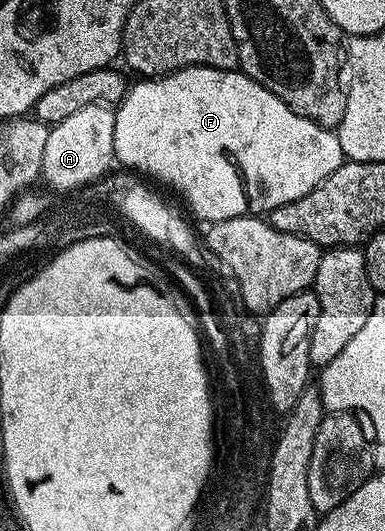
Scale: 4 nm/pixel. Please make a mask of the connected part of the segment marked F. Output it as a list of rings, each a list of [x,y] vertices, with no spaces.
[[[188,66],[182,70],[176,70],[173,74],[162,74],[160,78],[141,78],[137,83],[130,85],[125,91],[125,99],[118,102],[115,107],[115,148],[113,149],[113,157],[118,163],[122,162],[122,167],[128,168],[130,171],[136,172],[138,175],[144,176],[146,179],[154,178],[157,182],[162,182],[165,186],[170,186],[175,193],[181,194],[183,201],[189,205],[189,210],[197,218],[202,218],[205,224],[214,222],[222,222],[223,220],[231,220],[232,218],[244,218],[246,216],[265,216],[270,210],[279,208],[283,204],[291,204],[291,200],[299,200],[299,196],[307,196],[307,192],[311,192],[311,188],[315,188],[323,180],[327,180],[327,176],[331,176],[331,172],[335,172],[341,166],[343,155],[340,148],[340,142],[336,133],[328,126],[320,126],[311,120],[307,120],[303,116],[299,116],[295,112],[291,112],[291,108],[287,108],[287,104],[283,104],[283,100],[279,100],[279,96],[275,96],[267,88],[263,88],[263,84],[259,84],[253,78],[249,78],[246,74],[242,74],[240,69],[220,70],[219,68],[211,68],[210,66]]]

